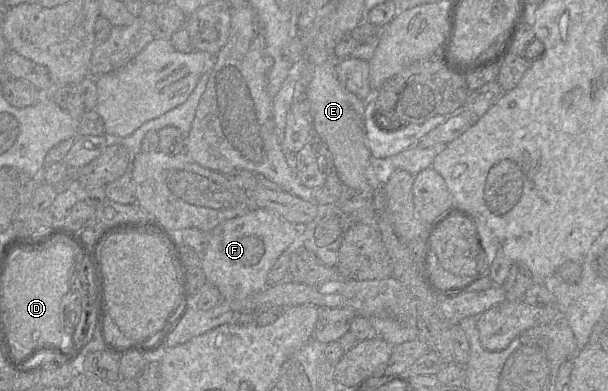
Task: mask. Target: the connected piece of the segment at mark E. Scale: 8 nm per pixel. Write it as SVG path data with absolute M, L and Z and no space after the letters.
M334 56L331 60L327 60L323 64L317 66L306 89L306 98L311 106L314 133L323 140L332 154L334 170L336 171L344 187L358 190L361 192L362 196L372 199L372 188L366 179L366 171L371 165L372 156L366 144L364 126L365 101L349 92L339 82L335 70L337 61L340 61L340 59L337 59Z

